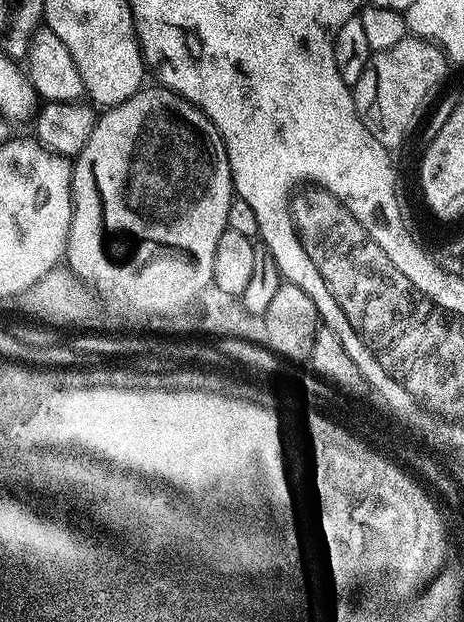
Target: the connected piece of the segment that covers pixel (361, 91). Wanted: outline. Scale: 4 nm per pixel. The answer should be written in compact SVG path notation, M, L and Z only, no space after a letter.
M407 35L395 47L388 51L373 53L369 58L369 66L359 75L359 83L352 86L353 102L357 108L359 119L383 143L383 147L390 151L397 148L405 141L405 136L417 125L417 112L425 105L425 100L436 91L445 77L447 58L432 42L423 41L420 37Z

